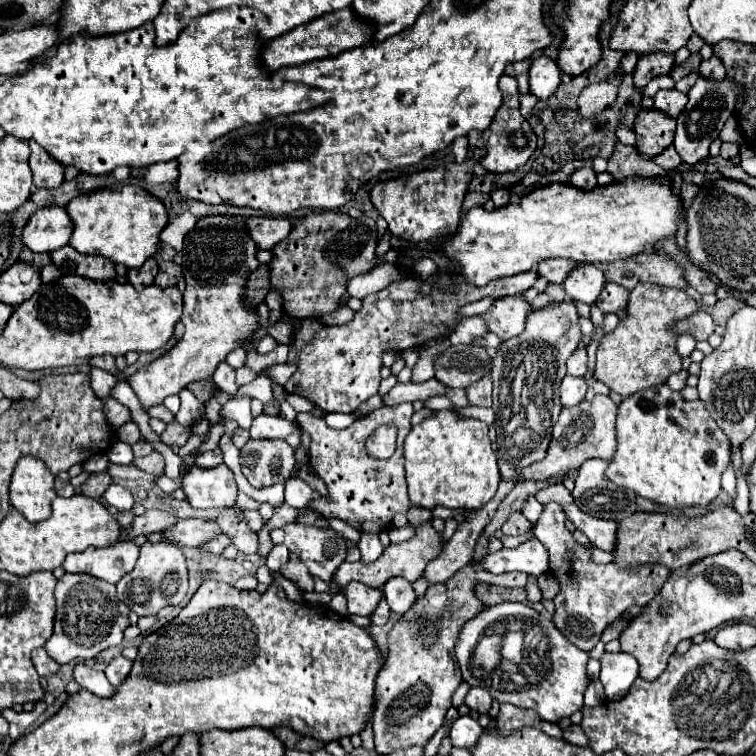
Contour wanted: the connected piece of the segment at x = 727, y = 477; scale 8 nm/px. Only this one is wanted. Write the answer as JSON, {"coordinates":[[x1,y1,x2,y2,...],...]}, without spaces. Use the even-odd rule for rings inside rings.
{"coordinates":[[730,464,730,466,726,468,726,472,722,474,722,488,724,488,724,492,728,492,732,498,736,496,736,470,734,470,732,464]]}

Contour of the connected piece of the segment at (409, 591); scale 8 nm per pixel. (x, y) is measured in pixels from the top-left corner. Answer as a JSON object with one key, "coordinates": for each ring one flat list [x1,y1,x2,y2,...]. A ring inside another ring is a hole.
{"coordinates":[[400,576,390,578,382,590,384,590,384,598,386,598,390,610,396,614,404,614,416,600,412,582,408,582,406,578,400,578]]}

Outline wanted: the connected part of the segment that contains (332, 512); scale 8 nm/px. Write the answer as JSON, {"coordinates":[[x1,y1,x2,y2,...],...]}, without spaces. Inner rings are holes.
{"coordinates":[[412,404,380,406,378,410,354,420,352,426,342,428,342,430,330,428,324,418,318,418,310,412,300,412,296,418,296,424,302,432,308,432,312,438,308,464,324,480,328,494,330,494,330,500,324,500,324,498,312,500,304,509,307,512,318,512,322,518,324,516,342,518,344,522,348,522,360,532,386,530,394,514,406,512,410,504,408,490,406,490,406,478,404,478,404,438,410,432,412,412,414,412],[382,424,390,424,398,430,396,452,386,460,372,458,366,452,366,440]]}

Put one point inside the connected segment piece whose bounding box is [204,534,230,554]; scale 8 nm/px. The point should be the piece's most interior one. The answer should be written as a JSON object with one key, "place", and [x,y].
{"place":[216,546]}

